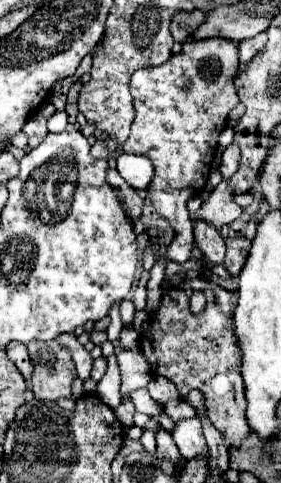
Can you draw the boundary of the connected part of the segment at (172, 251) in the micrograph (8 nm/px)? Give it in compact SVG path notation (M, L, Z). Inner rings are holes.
M209 38L187 40L183 50L173 54L169 62L155 68L141 68L131 78L129 86L135 98L135 120L123 148L129 154L149 156L155 166L155 178L147 192L155 210L167 218L175 230L175 238L167 250L167 258L173 262L191 260L195 242L187 200L203 192L217 150L219 132L227 124L229 110L239 102L233 86L237 70L237 44L227 38Z

